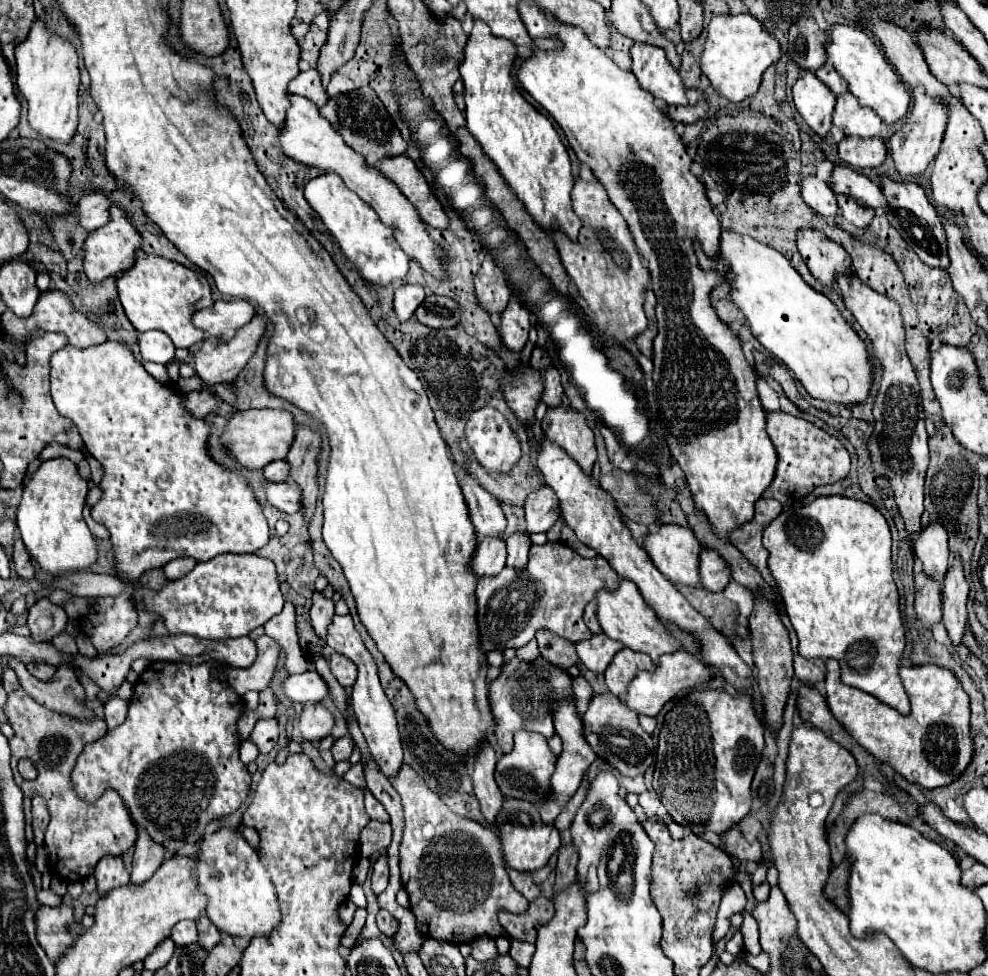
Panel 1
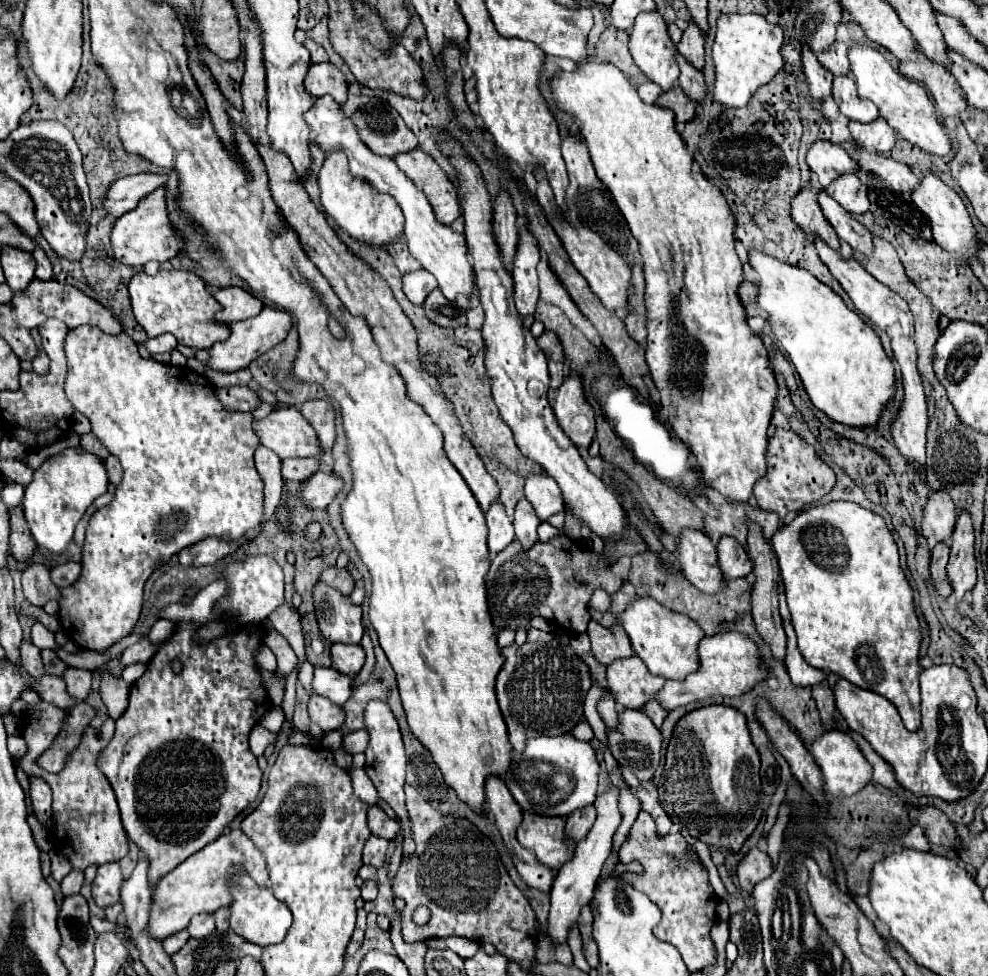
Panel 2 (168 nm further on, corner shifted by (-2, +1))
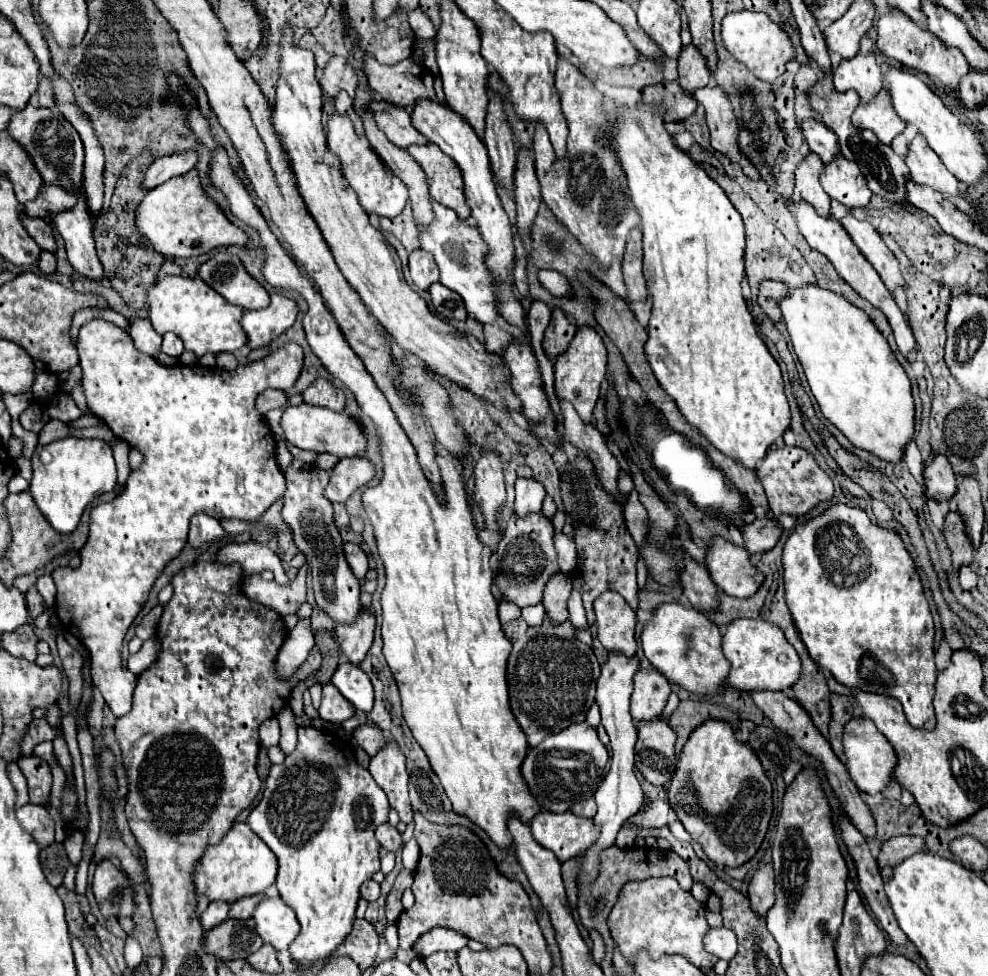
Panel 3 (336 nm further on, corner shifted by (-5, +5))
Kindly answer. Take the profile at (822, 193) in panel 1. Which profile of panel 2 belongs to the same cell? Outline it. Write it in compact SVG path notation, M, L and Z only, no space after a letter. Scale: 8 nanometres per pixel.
M826 190L818 192L818 204L826 216L826 220L832 224L832 228L836 230L836 234L848 242L852 248L870 254L872 252L872 234L858 222L852 218L850 212L846 212L840 204L836 204Z

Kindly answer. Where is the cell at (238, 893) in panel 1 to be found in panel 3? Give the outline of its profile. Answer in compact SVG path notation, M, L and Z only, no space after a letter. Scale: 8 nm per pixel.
M263 898L253 912L253 920L263 942L271 944L275 950L287 950L299 934L295 912L281 898Z

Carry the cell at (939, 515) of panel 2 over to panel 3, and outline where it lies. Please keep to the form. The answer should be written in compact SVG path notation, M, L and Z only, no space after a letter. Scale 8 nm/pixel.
M933 454L929 466L925 468L925 486L927 494L935 500L949 500L955 494L957 478L943 454Z

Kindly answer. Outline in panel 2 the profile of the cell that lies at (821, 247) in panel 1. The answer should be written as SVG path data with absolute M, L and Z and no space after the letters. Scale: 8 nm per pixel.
M808 186L806 190L800 190L796 194L796 198L792 200L792 220L796 222L796 226L810 234L810 236L818 236L820 240L824 240L832 250L840 252L840 240L836 236L836 232L832 230L830 222L824 218L818 202L816 202L816 194L818 194L820 186L812 188Z

